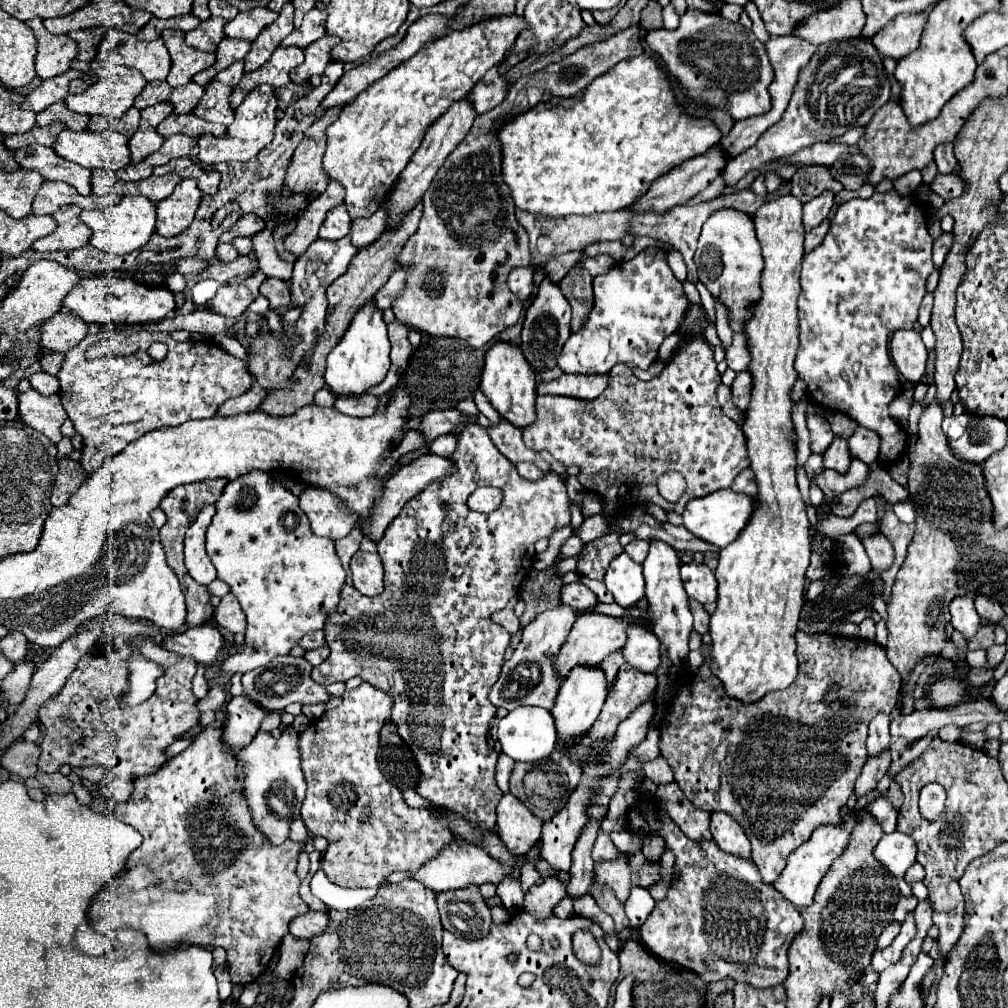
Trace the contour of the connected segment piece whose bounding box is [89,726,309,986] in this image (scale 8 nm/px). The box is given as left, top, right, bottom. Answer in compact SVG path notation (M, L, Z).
M207 726L199 736L193 738L193 744L181 752L179 756L171 758L163 768L159 768L153 776L145 776L145 778L139 778L135 782L135 792L131 796L131 802L125 802L121 806L115 808L115 816L123 822L123 824L129 824L133 826L137 832L141 832L143 836L143 844L129 856L127 860L127 872L119 874L117 878L113 878L91 902L91 908L89 908L89 920L91 920L91 926L101 932L101 934L115 934L119 928L125 928L125 926L131 926L135 930L141 930L147 940L149 940L149 946L155 950L155 952L167 952L167 950L173 950L177 948L179 944L183 942L189 942L189 944L197 944L197 946L205 946L205 948L215 948L215 946L221 946L227 950L227 968L229 968L229 976L231 976L231 982L233 984L251 984L255 982L269 966L281 938L289 932L289 922L299 916L299 914L305 914L309 912L307 904L301 900L299 896L299 878L295 874L295 868L297 868L297 856L301 852L301 844L297 842L291 842L291 840L285 840L283 844L279 846L271 846L269 840L253 826L251 822L251 812L247 808L247 802L245 802L245 796L243 796L243 780L237 776L237 760L235 760L235 754L227 754L223 750L223 744L221 744L221 728L213 728L213 726Z

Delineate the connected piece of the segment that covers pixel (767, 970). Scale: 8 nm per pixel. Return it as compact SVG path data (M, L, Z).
M641 800L629 812L629 828L657 832L665 838L665 844L675 854L675 868L679 870L679 880L669 888L667 898L657 902L645 924L641 926L641 936L645 946L661 960L675 962L685 966L687 970L699 974L699 978L709 984L723 978L731 978L735 982L743 982L755 988L775 988L785 982L789 974L787 950L791 946L791 938L803 930L803 918L783 894L779 894L771 884L763 884L759 870L751 860L743 860L739 856L731 856L711 840L711 842L691 842L667 814L655 810L653 800Z

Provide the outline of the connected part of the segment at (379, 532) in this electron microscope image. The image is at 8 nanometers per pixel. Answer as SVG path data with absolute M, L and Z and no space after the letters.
M421 454L417 460L409 462L403 466L403 470L399 470L399 474L395 474L395 478L391 478L391 482L387 482L387 490L383 492L383 502L379 502L379 510L375 510L375 514L371 514L371 526L367 526L367 530L361 530L363 538L371 540L371 542L379 542L383 538L383 532L387 530L387 526L391 524L391 520L401 512L403 504L413 498L415 494L419 494L419 490L423 490L429 482L437 480L437 478L445 478L449 474L453 474L453 462L449 458L441 458L441 456L431 456L431 454Z

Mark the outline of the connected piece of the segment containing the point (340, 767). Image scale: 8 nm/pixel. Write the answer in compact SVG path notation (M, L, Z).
M363 682L359 688L347 690L343 694L343 702L337 708L327 710L299 736L301 770L307 782L307 796L301 806L301 820L313 836L327 838L329 846L323 854L321 868L327 878L339 886L379 888L391 872L417 870L423 862L435 858L439 850L453 838L451 832L443 828L443 824L439 824L431 812L407 806L401 798L401 790L379 772L379 730L389 720L391 706L393 698L387 692Z

